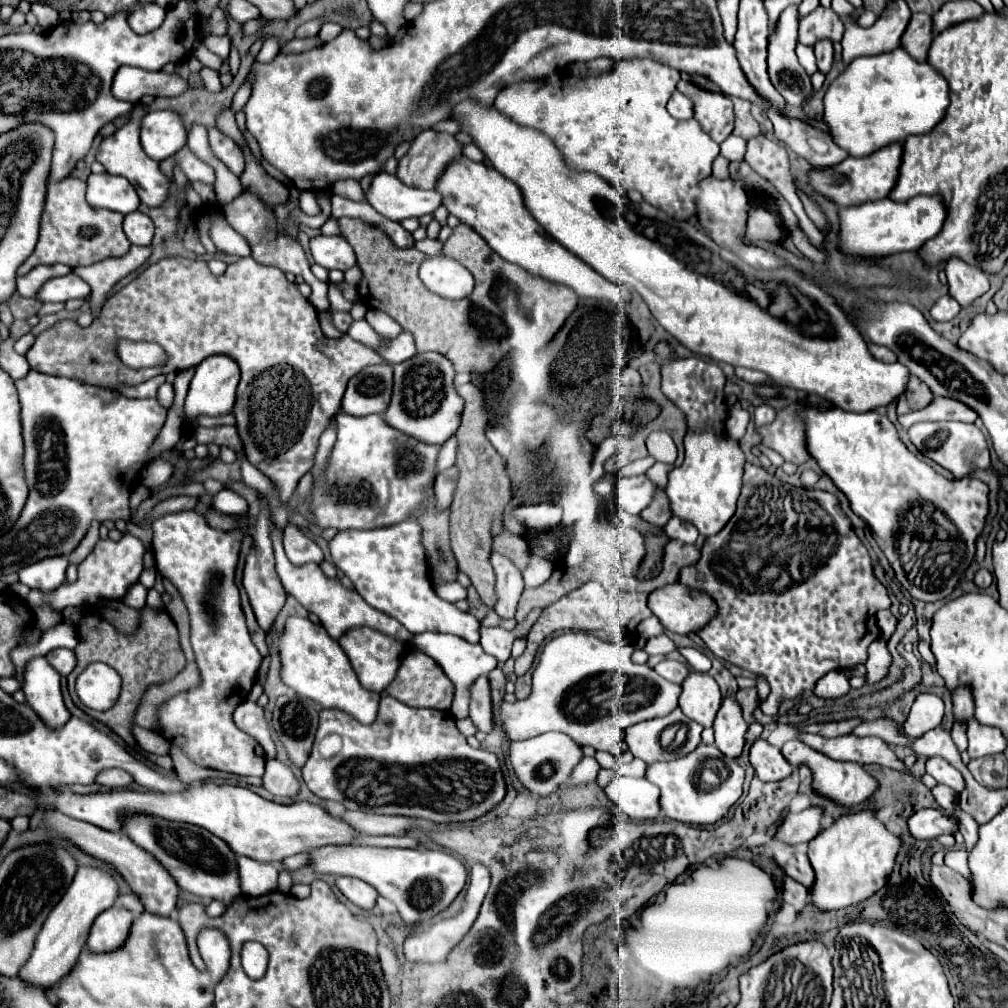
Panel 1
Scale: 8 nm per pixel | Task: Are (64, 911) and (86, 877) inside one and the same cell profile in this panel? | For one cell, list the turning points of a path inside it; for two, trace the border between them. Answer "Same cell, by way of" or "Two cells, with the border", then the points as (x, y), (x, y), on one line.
Same cell, by way of (77, 895)

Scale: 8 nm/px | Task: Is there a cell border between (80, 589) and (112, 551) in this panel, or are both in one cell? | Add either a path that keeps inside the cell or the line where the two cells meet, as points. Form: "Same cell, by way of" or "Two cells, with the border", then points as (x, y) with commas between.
Same cell, by way of (88, 576)

